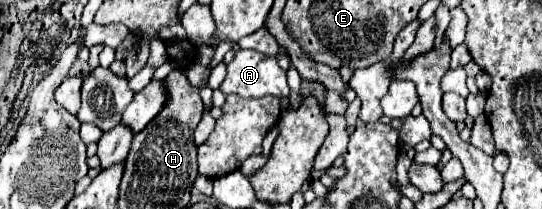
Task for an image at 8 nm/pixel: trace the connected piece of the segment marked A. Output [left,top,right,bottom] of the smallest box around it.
[220,50,290,98]

